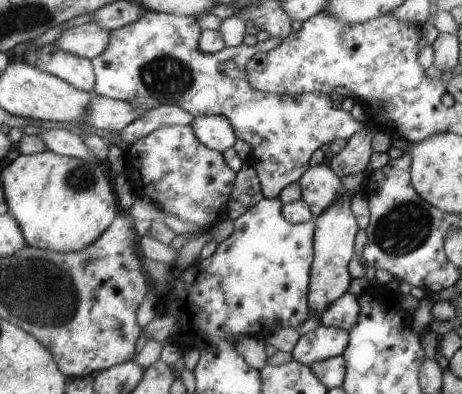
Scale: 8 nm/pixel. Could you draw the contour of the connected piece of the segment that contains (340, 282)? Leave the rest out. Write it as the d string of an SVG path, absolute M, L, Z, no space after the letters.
M345 193L335 205L314 219L316 223L315 261L312 263L311 285L308 287L309 314L319 321L325 313L336 302L345 291L349 289L351 275L347 271L349 261L355 253L355 235L359 231L355 215L351 211L352 193Z

